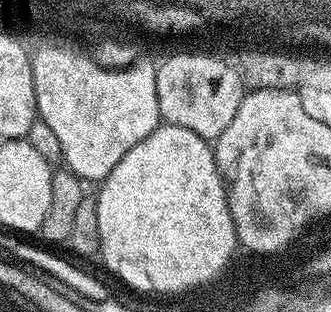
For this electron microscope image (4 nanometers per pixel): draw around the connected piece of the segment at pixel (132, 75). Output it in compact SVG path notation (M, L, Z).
M44 50L32 58L36 113L39 121L50 124L58 136L64 152L63 165L81 180L103 180L134 144L161 125L156 66L135 64L107 70L99 66L99 61L80 54L72 50Z

